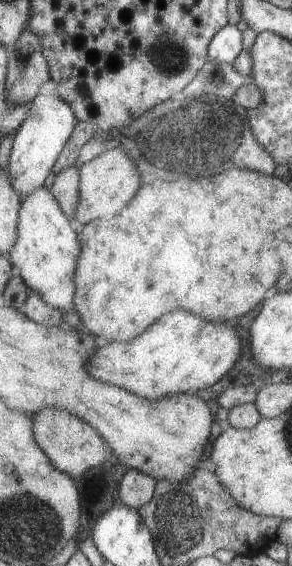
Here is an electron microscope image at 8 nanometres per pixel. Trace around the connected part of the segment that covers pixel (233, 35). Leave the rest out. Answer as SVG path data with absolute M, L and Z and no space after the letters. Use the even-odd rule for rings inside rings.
M237 25L222 28L212 40L208 50L208 60L216 64L234 64L243 52L243 32Z

